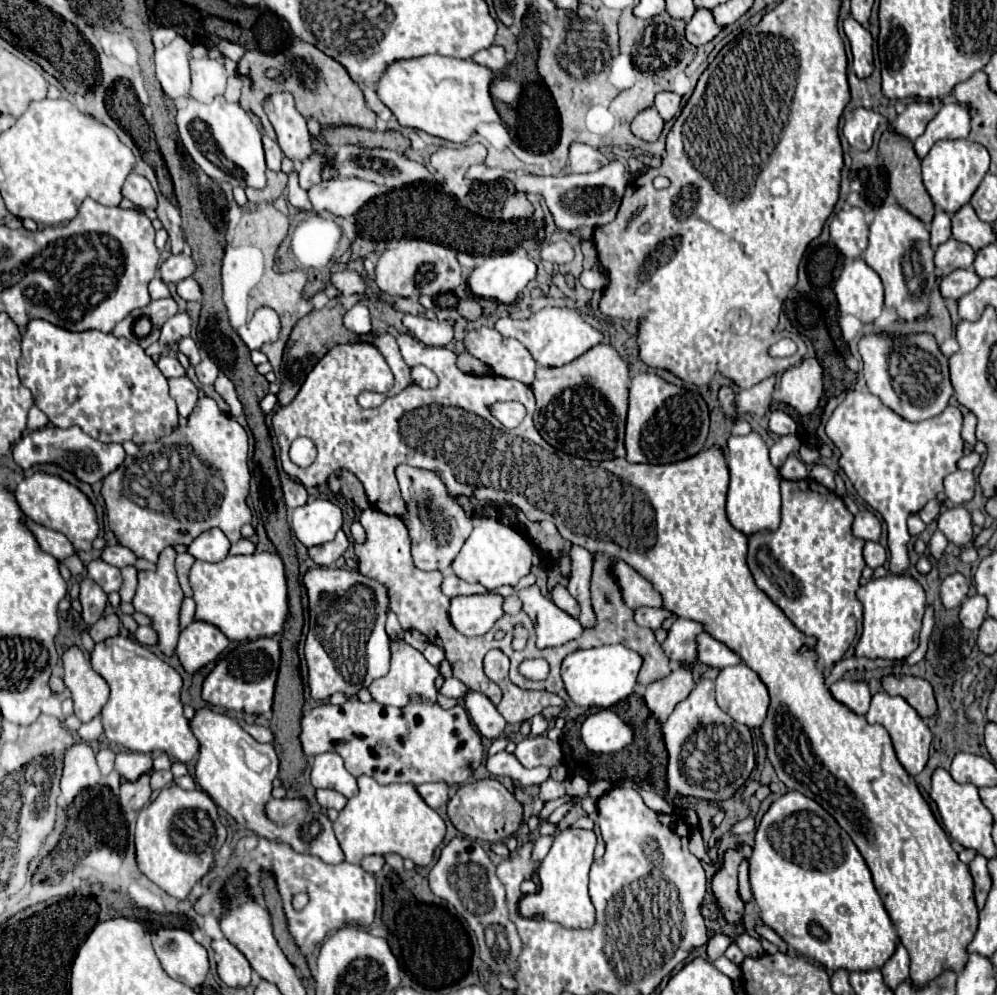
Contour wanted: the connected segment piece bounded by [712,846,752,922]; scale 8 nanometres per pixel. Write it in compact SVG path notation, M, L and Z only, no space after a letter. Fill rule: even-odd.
M742 846L738 850L728 850L724 854L724 868L716 872L712 880L712 888L720 908L728 922L738 922L744 912L744 902L738 896L738 864L742 858L750 858L752 848Z

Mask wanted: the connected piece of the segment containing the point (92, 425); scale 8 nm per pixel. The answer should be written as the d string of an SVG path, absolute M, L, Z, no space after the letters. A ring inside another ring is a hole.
M30 320L26 332L22 334L22 358L18 360L20 382L32 392L34 404L48 416L48 420L58 428L78 426L88 436L100 442L134 442L142 446L144 442L158 442L162 436L172 434L178 426L176 402L168 394L168 380L160 374L154 360L144 352L144 348L132 340L116 338L114 334L104 334L98 330L68 332L46 320Z

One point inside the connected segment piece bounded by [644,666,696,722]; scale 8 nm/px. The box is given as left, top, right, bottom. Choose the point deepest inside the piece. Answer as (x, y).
(661, 696)

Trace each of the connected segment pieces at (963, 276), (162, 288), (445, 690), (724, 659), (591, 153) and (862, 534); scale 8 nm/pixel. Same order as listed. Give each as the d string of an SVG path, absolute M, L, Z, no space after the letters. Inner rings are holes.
M954 270L940 280L940 294L944 298L962 298L964 294L972 292L980 284L980 278L974 270Z
M156 276L152 282L150 282L150 296L156 300L156 298L168 298L170 296L170 290L168 286Z
M446 678L440 694L442 696L448 696L448 698L454 698L454 700L460 700L464 698L464 694L468 692L468 688L458 680L458 678Z
M706 632L696 636L696 646L698 646L698 662L704 666L726 668L726 666L734 666L740 662L738 654L734 654L726 644L714 640Z
M574 144L570 148L570 172L574 174L586 174L586 172L596 172L598 168L606 166L608 158L598 150L588 144Z
M864 510L864 512L858 512L856 514L856 520L854 520L852 530L854 530L854 536L856 538L878 542L880 540L880 534L882 534L882 524L880 524L880 520L872 512Z

